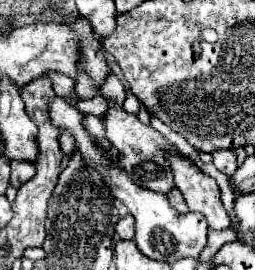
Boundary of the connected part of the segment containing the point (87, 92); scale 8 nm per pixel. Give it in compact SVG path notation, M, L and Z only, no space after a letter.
M85 72L79 74L79 80L77 80L77 84L75 84L75 90L77 90L77 94L79 94L83 100L89 100L89 98L101 94L99 88L95 88L95 86L91 84L91 80L89 80L89 76L87 76Z

